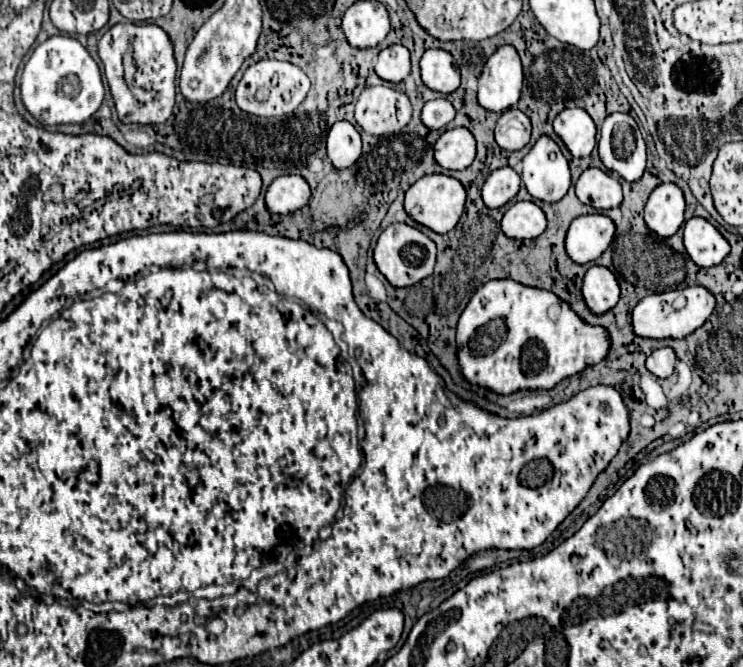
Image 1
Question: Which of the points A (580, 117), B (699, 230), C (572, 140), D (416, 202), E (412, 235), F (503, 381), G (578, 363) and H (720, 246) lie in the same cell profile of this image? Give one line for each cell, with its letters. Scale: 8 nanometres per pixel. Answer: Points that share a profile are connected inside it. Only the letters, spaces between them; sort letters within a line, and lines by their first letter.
A C
B H
D
E
F G

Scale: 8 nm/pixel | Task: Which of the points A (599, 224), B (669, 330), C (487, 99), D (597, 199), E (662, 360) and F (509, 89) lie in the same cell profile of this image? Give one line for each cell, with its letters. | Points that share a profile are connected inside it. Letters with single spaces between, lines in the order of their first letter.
A
B
C F
D
E

